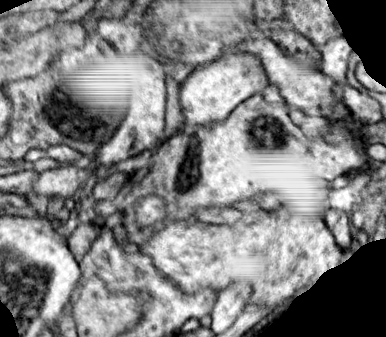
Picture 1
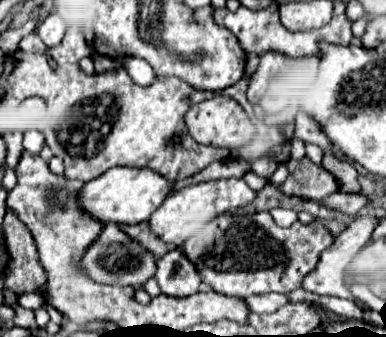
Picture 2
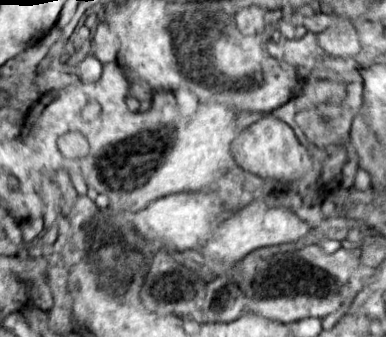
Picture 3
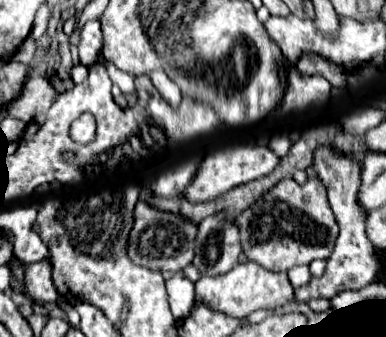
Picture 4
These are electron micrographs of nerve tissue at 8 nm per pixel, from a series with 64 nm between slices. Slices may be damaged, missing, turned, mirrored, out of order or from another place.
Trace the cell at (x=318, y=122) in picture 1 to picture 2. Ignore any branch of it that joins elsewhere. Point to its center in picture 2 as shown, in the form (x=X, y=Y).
(x=34, y=141)

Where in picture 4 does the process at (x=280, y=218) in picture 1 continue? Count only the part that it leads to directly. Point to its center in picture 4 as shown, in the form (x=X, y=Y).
(x=174, y=19)

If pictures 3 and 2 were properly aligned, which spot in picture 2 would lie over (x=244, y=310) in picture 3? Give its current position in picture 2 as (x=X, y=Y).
(x=206, y=282)

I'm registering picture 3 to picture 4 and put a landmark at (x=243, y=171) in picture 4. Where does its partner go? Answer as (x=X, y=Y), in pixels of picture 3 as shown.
(x=271, y=235)

